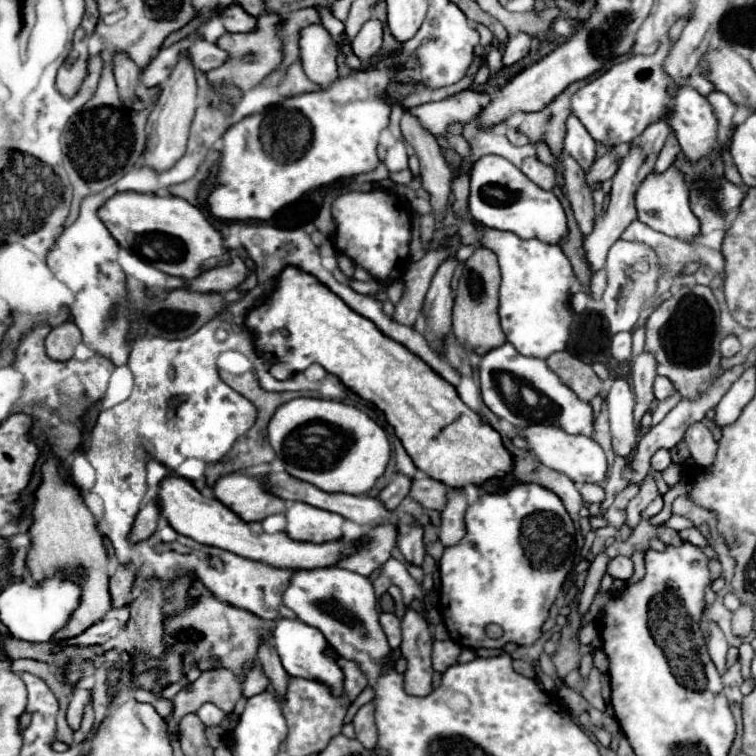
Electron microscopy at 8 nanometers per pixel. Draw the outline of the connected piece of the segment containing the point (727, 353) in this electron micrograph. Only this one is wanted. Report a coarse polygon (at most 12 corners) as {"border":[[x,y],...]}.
{"border":[[734,335],[722,339],[722,357],[732,357],[740,351],[740,341]]}

